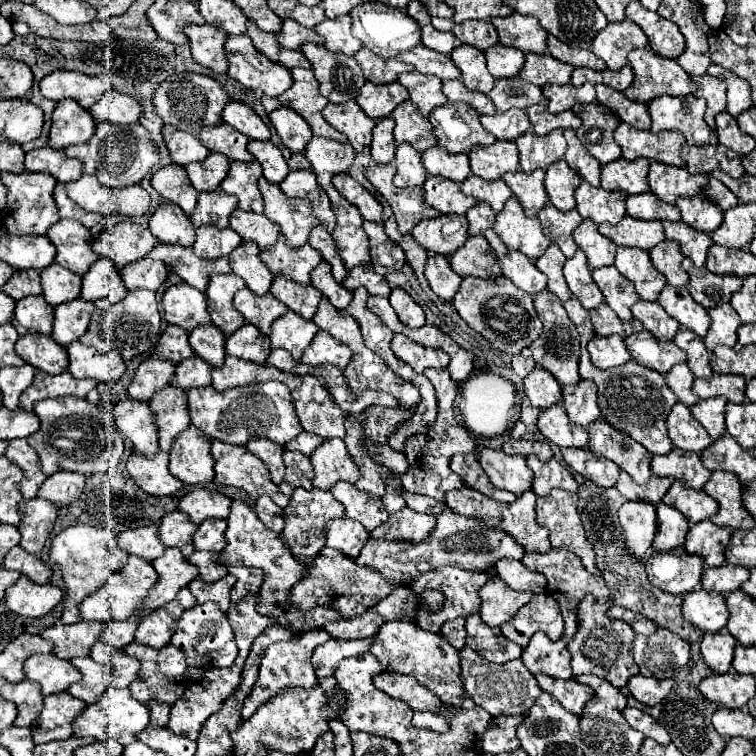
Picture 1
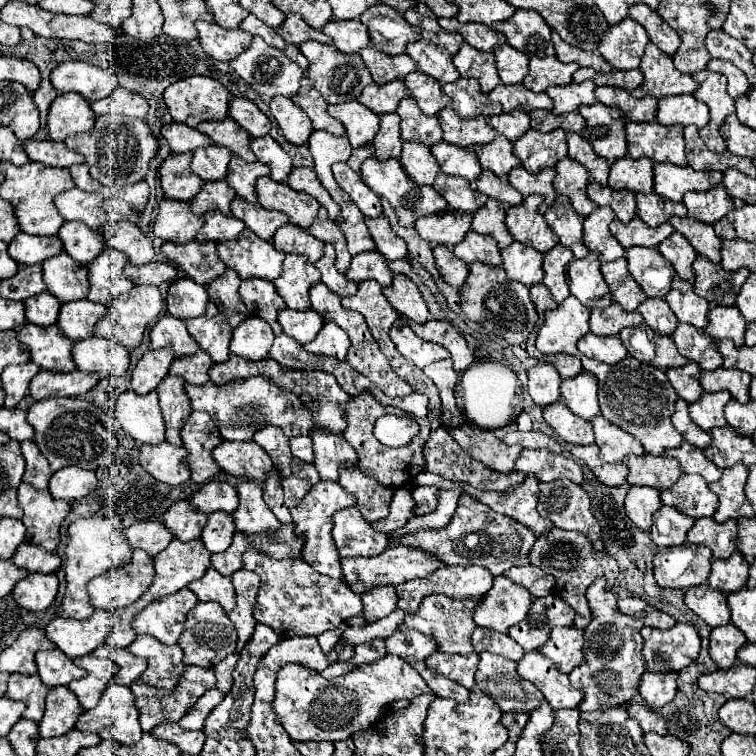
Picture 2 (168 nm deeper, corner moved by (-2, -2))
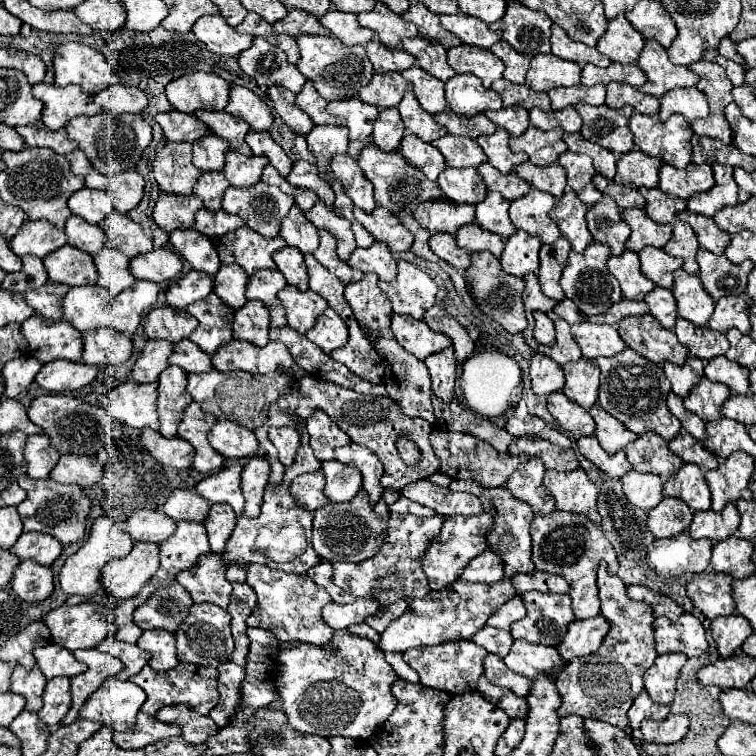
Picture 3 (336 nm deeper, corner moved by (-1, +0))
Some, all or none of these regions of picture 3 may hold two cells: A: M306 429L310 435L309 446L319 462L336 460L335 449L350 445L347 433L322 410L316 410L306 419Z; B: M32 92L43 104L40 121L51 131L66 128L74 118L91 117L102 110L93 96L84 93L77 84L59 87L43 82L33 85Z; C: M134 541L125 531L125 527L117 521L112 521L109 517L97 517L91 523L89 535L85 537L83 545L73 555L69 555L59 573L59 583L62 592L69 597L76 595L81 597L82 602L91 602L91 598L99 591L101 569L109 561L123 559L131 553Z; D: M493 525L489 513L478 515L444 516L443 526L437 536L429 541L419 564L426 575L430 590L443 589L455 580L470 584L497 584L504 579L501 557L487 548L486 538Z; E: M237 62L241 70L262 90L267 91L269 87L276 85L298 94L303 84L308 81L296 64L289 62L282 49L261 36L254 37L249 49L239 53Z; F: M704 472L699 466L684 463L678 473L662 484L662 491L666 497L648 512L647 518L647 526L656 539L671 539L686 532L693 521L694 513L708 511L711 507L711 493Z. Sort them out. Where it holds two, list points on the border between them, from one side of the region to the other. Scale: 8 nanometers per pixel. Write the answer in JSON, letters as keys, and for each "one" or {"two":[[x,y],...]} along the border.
{"A":"one","B":"one","C":"one","D":{"two":[[487,549],[477,554],[461,570],[460,578]]},"E":"one","F":{"two":[[666,496],[679,498],[693,514]]}}

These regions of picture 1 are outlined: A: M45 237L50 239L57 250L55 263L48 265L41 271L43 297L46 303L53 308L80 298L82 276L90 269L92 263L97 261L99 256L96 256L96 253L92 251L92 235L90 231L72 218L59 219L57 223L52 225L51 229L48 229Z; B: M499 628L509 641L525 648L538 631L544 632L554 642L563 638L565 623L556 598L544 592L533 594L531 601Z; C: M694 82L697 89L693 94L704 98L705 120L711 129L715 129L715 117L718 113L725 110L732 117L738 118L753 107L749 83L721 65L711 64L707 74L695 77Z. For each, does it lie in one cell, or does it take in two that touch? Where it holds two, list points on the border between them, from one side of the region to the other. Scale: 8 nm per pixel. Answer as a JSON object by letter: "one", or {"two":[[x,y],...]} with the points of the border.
{"A":{"two":[[55,262],[68,268],[81,276]]},"B":"one","C":{"two":[[706,74],[718,77],[726,86],[725,110]]}}

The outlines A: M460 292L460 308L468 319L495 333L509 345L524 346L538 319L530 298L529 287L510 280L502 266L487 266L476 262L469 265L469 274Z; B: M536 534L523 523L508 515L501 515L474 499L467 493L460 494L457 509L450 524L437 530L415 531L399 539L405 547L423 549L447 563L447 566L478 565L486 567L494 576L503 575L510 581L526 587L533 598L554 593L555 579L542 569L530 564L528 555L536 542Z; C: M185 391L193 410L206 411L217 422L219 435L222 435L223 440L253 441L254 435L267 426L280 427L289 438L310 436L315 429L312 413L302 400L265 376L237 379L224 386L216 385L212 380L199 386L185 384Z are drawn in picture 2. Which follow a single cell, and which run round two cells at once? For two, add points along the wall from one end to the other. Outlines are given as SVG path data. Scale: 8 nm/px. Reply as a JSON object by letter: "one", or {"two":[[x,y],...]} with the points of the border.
{"A":"one","B":{"two":[[529,564],[512,566],[502,574]]},"C":"one"}

